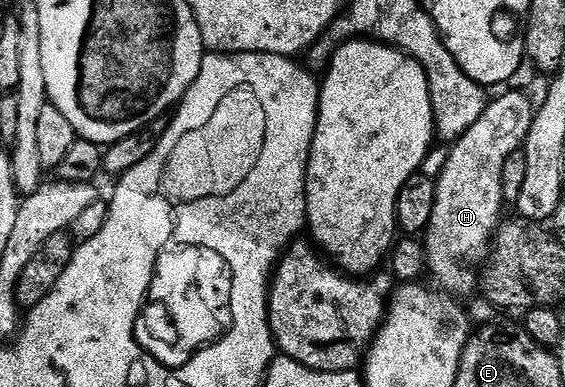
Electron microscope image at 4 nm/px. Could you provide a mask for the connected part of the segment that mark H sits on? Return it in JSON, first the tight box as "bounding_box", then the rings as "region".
{"bounding_box":[424,90,535,294],"region":[[[518,90],[512,91],[511,94],[502,94],[495,102],[493,99],[487,105],[480,120],[476,120],[476,124],[468,128],[464,137],[449,147],[450,155],[442,166],[442,175],[437,175],[436,178],[438,184],[436,208],[432,208],[432,220],[426,225],[424,231],[424,245],[429,273],[431,275],[434,273],[435,280],[450,294],[466,294],[473,286],[475,289],[475,271],[473,274],[466,266],[476,265],[477,267],[492,249],[494,236],[498,233],[498,227],[504,218],[500,172],[504,168],[504,160],[508,160],[512,152],[521,150],[528,136],[528,128],[532,128],[535,109],[535,103],[530,103],[529,96],[521,94]]]}

